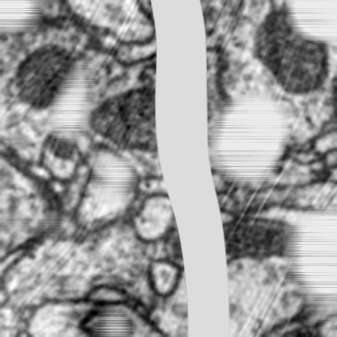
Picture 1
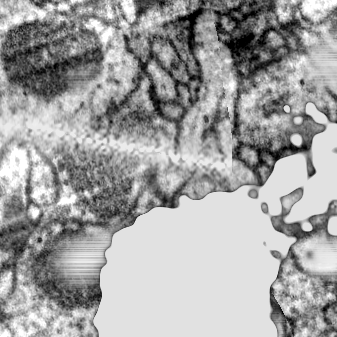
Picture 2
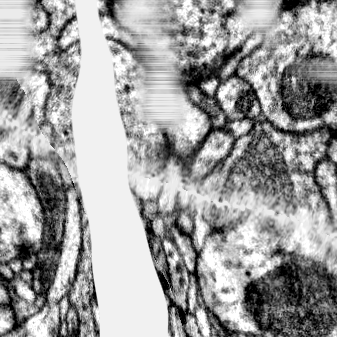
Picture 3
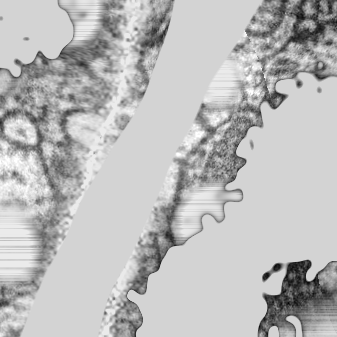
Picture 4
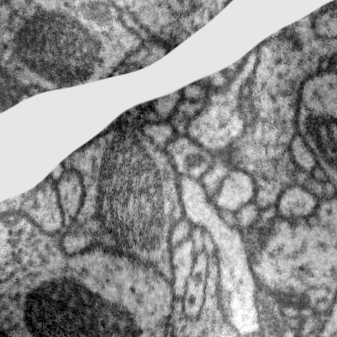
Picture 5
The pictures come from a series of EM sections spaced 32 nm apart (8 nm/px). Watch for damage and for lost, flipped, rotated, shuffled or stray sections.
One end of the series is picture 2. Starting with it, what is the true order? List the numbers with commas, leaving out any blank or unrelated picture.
2, 5, 4, 3, 1

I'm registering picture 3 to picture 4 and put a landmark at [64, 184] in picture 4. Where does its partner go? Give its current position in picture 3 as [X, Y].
[54, 204]

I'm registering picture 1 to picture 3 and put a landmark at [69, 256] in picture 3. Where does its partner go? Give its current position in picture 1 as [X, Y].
[294, 216]

